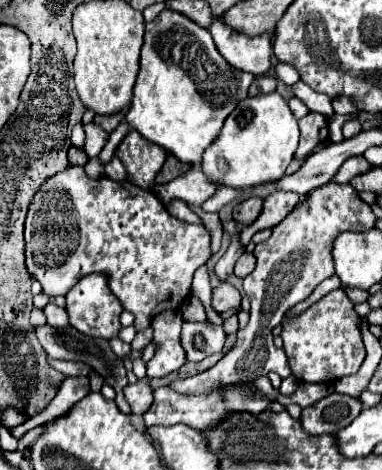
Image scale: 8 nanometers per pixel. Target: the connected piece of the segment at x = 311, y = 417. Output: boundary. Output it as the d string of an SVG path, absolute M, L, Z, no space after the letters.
M332 393L324 397L320 403L314 403L306 409L302 409L302 429L310 435L334 435L340 431L340 427L348 427L360 415L362 403L356 397L342 395L342 393Z

